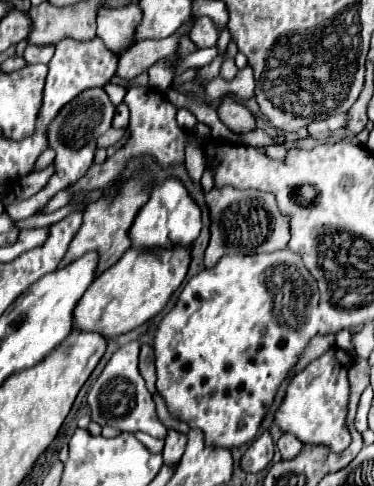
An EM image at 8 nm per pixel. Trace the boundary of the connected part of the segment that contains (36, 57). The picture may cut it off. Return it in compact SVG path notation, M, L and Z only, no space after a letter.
M27 45L25 49L25 61L27 63L49 63L51 57L55 53L55 47L53 45Z

